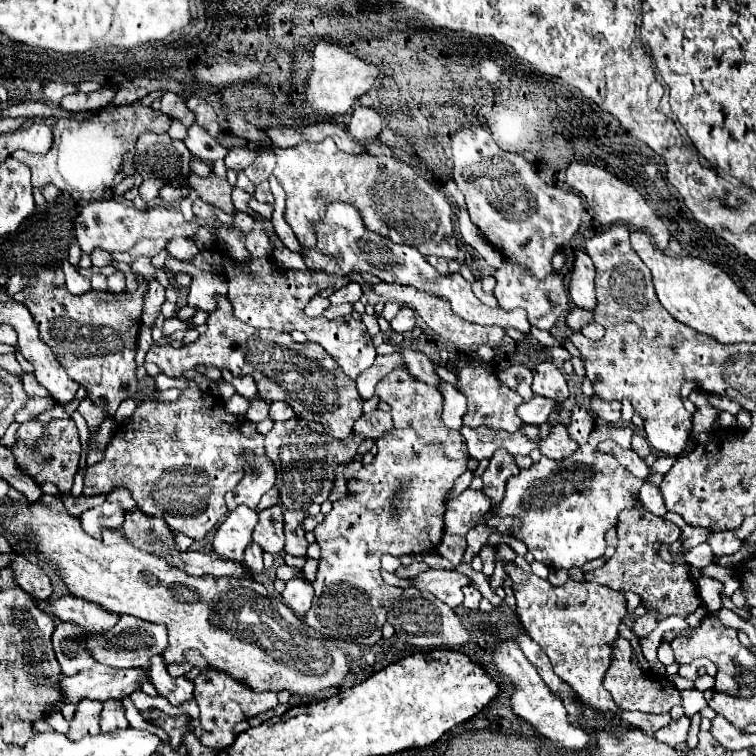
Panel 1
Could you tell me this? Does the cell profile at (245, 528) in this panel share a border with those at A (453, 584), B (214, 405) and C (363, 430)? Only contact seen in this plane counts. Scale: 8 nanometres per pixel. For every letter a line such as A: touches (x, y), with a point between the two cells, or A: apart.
A: apart
B: touches (222, 521)
C: apart

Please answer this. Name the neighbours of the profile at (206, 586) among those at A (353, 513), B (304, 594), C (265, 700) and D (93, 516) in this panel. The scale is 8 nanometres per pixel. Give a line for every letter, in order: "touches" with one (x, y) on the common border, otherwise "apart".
A: touches (316, 630)
B: touches (290, 608)
C: touches (241, 683)
D: touches (90, 534)

